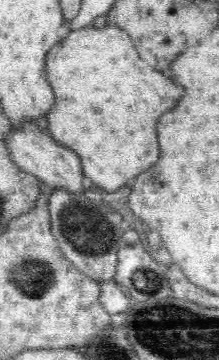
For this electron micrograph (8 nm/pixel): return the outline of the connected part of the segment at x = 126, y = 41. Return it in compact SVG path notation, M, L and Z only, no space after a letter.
M91 27L70 31L47 54L46 72L56 95L56 105L46 114L47 130L62 146L76 151L81 158L82 171L97 187L108 192L117 191L131 177L149 169L159 159L157 143L157 119L177 105L183 95L183 87L165 77L161 71L147 65L136 50L136 44L123 28Z

